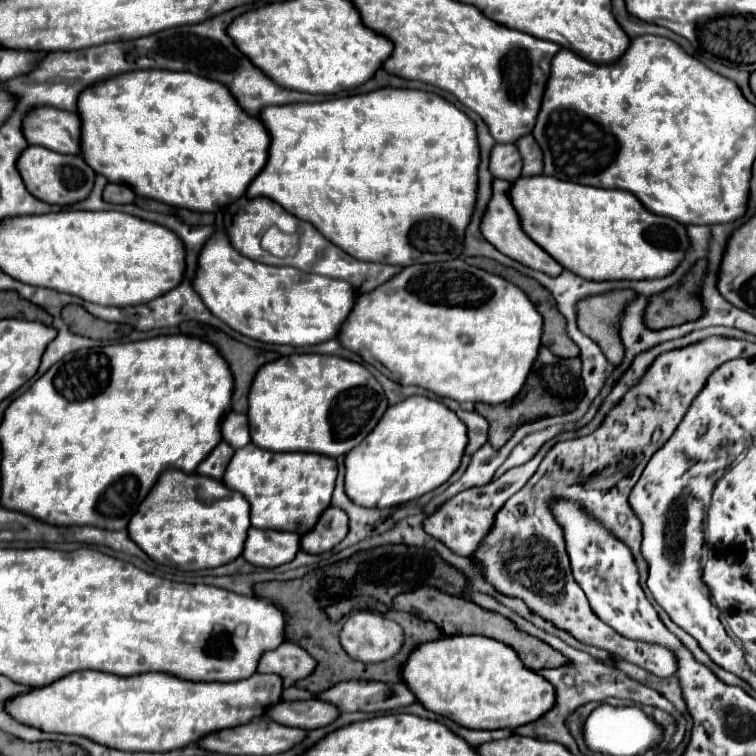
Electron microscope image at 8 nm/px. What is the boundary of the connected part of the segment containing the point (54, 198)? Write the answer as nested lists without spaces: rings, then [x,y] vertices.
[[[29,145],[17,159],[17,171],[31,195],[51,205],[69,205],[75,201],[83,201],[95,181],[93,169],[81,159],[81,155],[63,155],[51,149],[43,149],[37,145]]]

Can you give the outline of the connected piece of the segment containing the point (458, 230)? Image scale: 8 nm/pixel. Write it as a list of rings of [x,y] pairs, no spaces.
[[[383,87],[371,93],[361,95],[349,95],[339,99],[329,99],[321,103],[295,103],[295,105],[269,105],[259,113],[259,119],[263,121],[263,127],[267,129],[271,137],[269,145],[269,159],[259,177],[249,185],[247,197],[269,197],[275,203],[279,203],[283,209],[287,209],[291,215],[313,223],[329,241],[339,245],[345,253],[351,253],[351,257],[361,261],[375,261],[375,263],[387,263],[387,265],[399,265],[407,267],[413,263],[437,263],[455,259],[461,255],[461,241],[465,227],[471,221],[471,213],[475,207],[477,197],[477,165],[479,165],[479,147],[475,137],[475,125],[473,121],[461,113],[453,103],[447,99],[417,91],[417,89],[393,89]]]

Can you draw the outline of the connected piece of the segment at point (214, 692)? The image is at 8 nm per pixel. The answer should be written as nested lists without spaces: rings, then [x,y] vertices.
[[[75,671],[45,687],[37,687],[31,693],[21,693],[7,701],[5,709],[15,721],[43,729],[47,733],[79,735],[99,745],[115,747],[119,751],[173,751],[193,745],[197,739],[217,731],[249,723],[255,717],[263,717],[265,709],[281,701],[281,677],[259,675],[235,683],[191,683],[167,673],[143,673],[133,677],[119,677],[101,671]]]

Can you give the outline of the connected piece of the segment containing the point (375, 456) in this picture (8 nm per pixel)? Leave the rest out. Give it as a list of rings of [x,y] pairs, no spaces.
[[[411,395],[391,405],[363,445],[345,455],[345,493],[363,507],[391,507],[417,499],[443,485],[459,467],[467,445],[467,429],[443,403]]]

